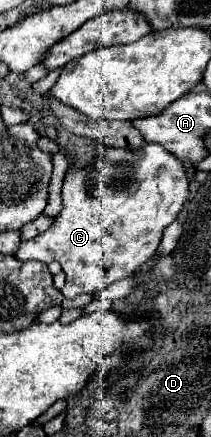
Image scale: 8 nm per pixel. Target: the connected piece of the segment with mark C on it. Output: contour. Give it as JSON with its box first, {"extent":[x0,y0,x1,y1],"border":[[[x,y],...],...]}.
{"extent":[17,141,189,299],"border":[[[145,141],[139,149],[99,145],[99,153],[101,157],[93,165],[83,169],[71,167],[67,171],[63,185],[63,209],[55,217],[55,223],[35,239],[21,243],[17,251],[17,259],[21,261],[35,259],[41,263],[61,263],[63,273],[67,275],[67,283],[61,293],[67,299],[75,299],[83,293],[95,295],[119,279],[129,279],[143,263],[153,257],[161,243],[163,229],[177,219],[189,197],[189,177],[185,167],[159,143]]]}

